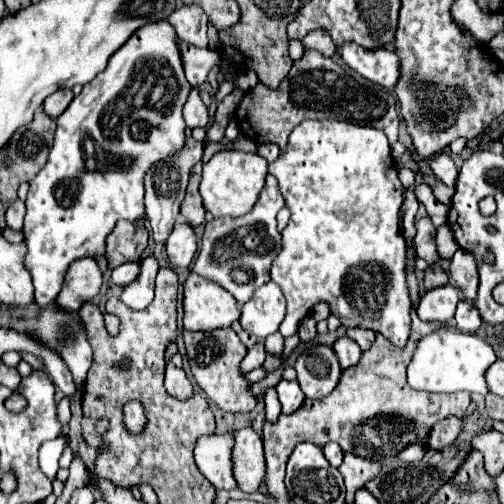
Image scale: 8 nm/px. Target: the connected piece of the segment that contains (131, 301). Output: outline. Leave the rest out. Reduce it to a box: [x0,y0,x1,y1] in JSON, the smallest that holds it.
[121,256,159,310]

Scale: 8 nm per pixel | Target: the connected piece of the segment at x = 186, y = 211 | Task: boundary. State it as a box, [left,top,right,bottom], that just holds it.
[181,174,205,226]

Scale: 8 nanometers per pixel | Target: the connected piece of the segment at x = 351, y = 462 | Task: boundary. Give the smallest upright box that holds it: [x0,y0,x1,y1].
[339,452,381,502]

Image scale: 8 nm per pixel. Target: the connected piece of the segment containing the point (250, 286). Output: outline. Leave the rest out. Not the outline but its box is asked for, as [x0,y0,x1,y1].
[193,174,285,306]

